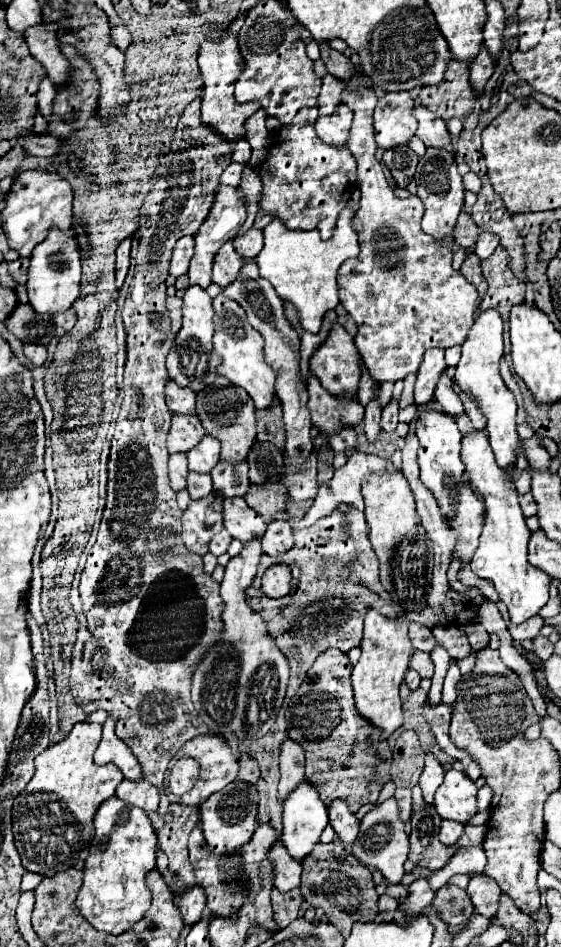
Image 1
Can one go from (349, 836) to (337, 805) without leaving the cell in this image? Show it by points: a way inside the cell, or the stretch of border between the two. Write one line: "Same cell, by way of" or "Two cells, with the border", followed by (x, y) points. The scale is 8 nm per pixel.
Same cell, by way of (345, 822)

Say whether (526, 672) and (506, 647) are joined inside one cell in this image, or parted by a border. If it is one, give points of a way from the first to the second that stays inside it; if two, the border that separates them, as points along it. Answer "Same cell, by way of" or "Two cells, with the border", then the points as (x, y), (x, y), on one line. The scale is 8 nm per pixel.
Same cell, by way of (515, 660)

